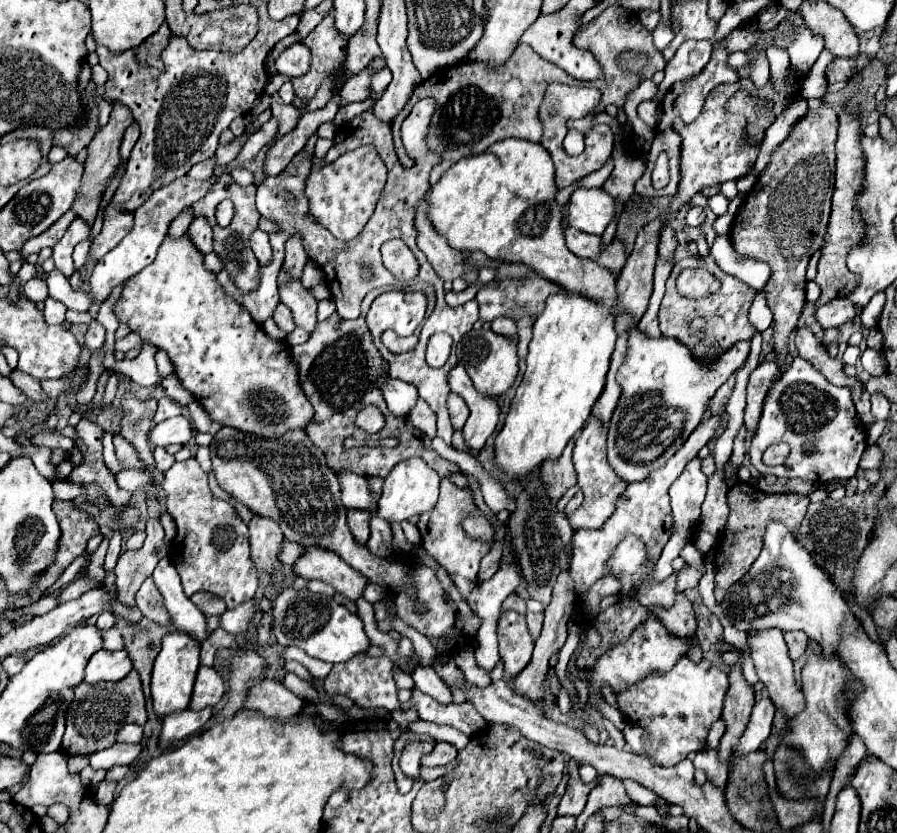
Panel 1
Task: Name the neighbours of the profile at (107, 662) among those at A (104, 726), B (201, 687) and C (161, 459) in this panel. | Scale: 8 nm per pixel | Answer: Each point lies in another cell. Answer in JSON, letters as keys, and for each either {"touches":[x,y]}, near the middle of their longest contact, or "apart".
{"A":{"touches":[107,680]},"B":"apart","C":"apart"}

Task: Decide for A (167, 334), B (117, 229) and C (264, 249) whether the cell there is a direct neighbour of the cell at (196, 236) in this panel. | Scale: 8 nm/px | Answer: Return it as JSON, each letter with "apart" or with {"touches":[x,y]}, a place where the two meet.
{"A":{"touches":[194,244]},"B":"apart","C":"apart"}

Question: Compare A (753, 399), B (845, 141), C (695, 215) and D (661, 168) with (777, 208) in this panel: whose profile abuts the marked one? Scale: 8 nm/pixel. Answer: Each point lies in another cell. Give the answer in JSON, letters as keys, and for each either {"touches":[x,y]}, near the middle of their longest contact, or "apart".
{"A":{"touches":[779,363]},"B":{"touches":[833,185]},"C":"apart","D":"apart"}

